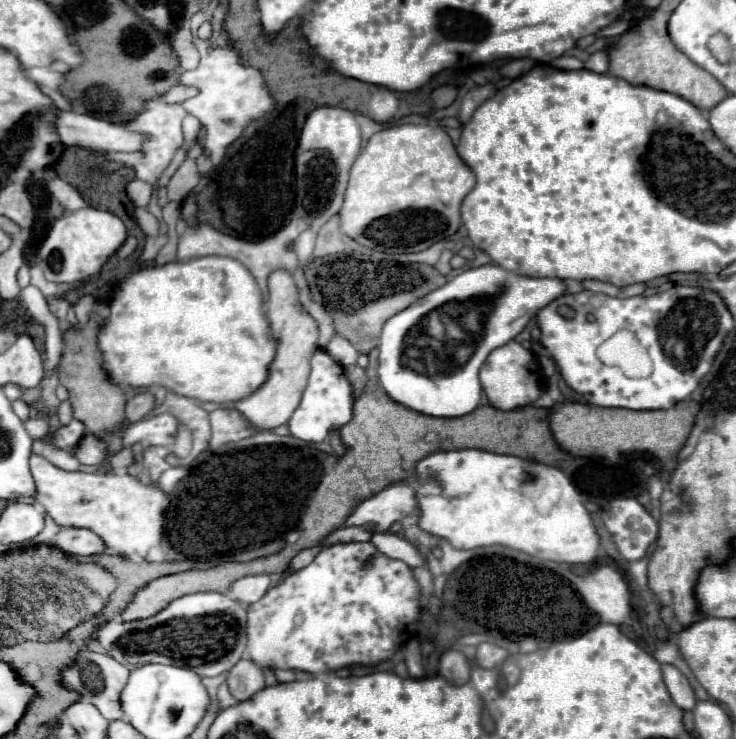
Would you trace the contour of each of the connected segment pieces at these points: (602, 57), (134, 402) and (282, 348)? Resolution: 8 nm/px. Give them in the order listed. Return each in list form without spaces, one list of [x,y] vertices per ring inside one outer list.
[[[597,51],[589,57],[589,61],[585,63],[585,69],[593,71],[593,73],[607,73],[609,67],[609,57],[605,51]]]
[[[145,391],[145,393],[131,397],[127,401],[127,419],[133,423],[143,419],[153,409],[153,405],[155,405],[155,395],[151,391]]]
[[[277,269],[269,275],[269,299],[265,303],[265,313],[271,323],[271,333],[277,337],[277,357],[271,363],[269,379],[261,389],[257,389],[253,395],[245,397],[243,401],[237,401],[233,405],[215,405],[205,403],[207,411],[213,411],[215,407],[233,407],[241,411],[257,429],[275,429],[283,423],[287,423],[301,403],[301,395],[307,387],[307,379],[311,373],[311,357],[321,349],[319,345],[319,325],[317,321],[307,313],[303,303],[299,301],[299,289],[293,279],[293,275],[287,269]]]

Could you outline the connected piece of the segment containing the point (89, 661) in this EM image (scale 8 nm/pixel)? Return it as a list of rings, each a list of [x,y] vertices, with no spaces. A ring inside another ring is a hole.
[[[89,649],[81,651],[75,659],[75,663],[65,669],[61,673],[61,681],[65,687],[81,693],[81,701],[87,701],[87,703],[93,703],[97,705],[97,709],[109,719],[109,721],[115,721],[115,719],[123,719],[123,709],[121,709],[121,691],[129,679],[129,669],[121,663],[117,663],[113,657],[109,655],[101,655],[101,653],[93,653]]]

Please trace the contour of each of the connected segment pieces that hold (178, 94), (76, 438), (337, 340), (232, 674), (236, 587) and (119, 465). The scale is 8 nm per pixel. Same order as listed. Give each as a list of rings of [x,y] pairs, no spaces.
[[[175,85],[175,87],[173,87],[171,91],[167,91],[161,99],[167,101],[167,103],[181,103],[181,101],[187,99],[187,95],[185,95],[185,87],[183,87],[183,85]]]
[[[73,419],[69,425],[61,425],[57,427],[57,431],[47,433],[41,441],[49,441],[53,445],[57,445],[61,451],[73,451],[75,445],[81,441],[85,433],[85,425],[77,419]]]
[[[333,335],[331,341],[323,347],[323,351],[325,351],[333,361],[337,361],[341,367],[349,367],[349,365],[357,363],[357,357],[359,357],[357,349],[355,349],[345,337],[341,337],[341,335]]]
[[[241,659],[227,675],[227,685],[231,695],[237,701],[247,701],[251,699],[257,691],[261,691],[265,687],[265,679],[263,679],[263,669],[257,667],[253,661],[249,659]]]
[[[249,575],[233,583],[233,587],[229,589],[229,597],[249,605],[261,599],[269,587],[271,587],[269,575]]]
[[[119,451],[113,457],[109,457],[109,467],[113,471],[125,471],[131,461],[133,461],[133,453],[131,451]]]

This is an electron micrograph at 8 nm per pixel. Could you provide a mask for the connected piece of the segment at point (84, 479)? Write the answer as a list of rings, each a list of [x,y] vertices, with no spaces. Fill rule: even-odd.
[[[31,455],[31,473],[37,485],[37,503],[45,507],[47,515],[55,519],[57,525],[65,527],[87,527],[97,531],[97,535],[107,543],[107,553],[127,555],[131,559],[145,559],[147,551],[161,541],[163,517],[169,507],[169,495],[163,493],[155,483],[143,485],[139,479],[129,473],[81,473],[81,471],[63,471],[55,467],[51,461],[39,455]]]

